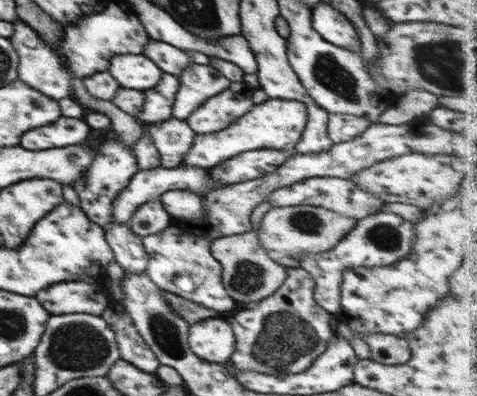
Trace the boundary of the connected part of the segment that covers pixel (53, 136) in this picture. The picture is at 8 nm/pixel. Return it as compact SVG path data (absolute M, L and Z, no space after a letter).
M58 118L58 122L34 128L24 132L20 146L26 150L46 150L46 148L64 148L70 144L82 142L90 134L90 128L78 118Z

